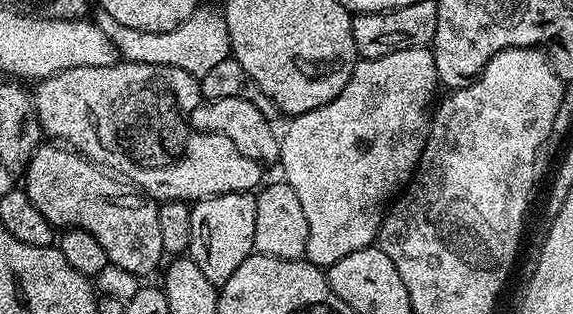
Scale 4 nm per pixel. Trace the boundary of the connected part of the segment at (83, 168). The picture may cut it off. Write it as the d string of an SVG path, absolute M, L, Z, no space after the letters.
M65 144L50 145L54 146L37 146L24 171L26 195L36 208L40 208L40 216L55 228L92 232L100 248L104 248L109 265L139 276L150 274L154 269L157 271L164 262L158 202L77 150Z

